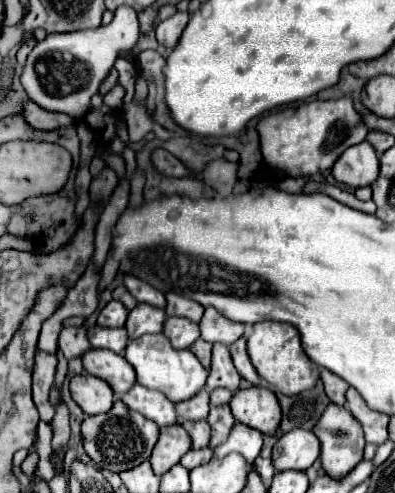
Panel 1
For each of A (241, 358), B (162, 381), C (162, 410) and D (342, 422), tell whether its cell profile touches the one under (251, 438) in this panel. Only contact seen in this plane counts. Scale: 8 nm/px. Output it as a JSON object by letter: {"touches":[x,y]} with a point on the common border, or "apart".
{"A":"apart","B":"apart","C":"apart","D":"apart"}

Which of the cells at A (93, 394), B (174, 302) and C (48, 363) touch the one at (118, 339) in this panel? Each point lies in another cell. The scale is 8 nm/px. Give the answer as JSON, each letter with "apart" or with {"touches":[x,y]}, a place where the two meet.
{"A":"apart","B":"apart","C":"apart"}

